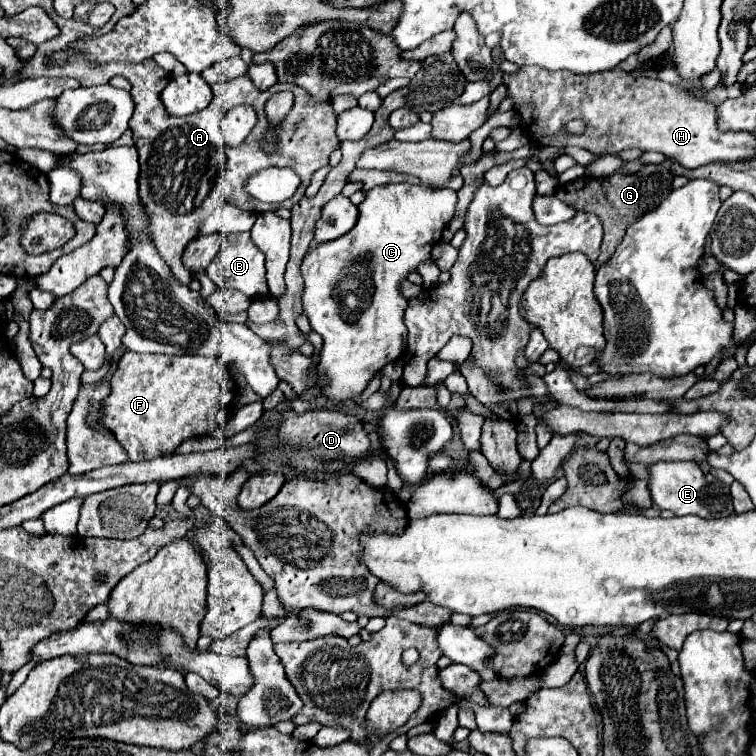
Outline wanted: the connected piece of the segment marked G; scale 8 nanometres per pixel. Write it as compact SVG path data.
M666 159L656 165L644 165L640 171L632 175L622 175L622 173L614 173L612 177L584 175L556 189L556 197L566 205L574 207L576 211L592 211L594 215L600 215L600 221L604 225L604 241L602 241L602 253L598 257L598 265L604 265L612 257L630 223L638 221L648 209L656 207L662 199L666 199L672 193L672 181L676 177L672 173L672 163L674 163L672 159Z

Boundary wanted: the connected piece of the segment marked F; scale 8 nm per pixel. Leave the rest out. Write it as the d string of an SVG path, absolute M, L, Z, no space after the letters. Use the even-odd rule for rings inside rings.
M126 351L124 357L118 361L118 367L112 375L112 391L104 399L102 409L102 425L114 433L116 439L122 443L128 457L136 463L152 461L156 457L164 457L176 451L176 447L192 437L208 435L218 425L222 409L234 397L234 381L228 371L212 357L201 355L160 355L160 353L135 353Z

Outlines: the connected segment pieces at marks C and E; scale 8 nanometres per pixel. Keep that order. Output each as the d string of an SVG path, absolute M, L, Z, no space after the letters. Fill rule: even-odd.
M410 183L378 185L366 191L364 201L358 205L358 221L346 235L320 243L306 253L300 265L304 277L302 313L308 317L312 329L324 339L318 371L324 371L330 377L330 383L322 385L322 381L318 381L318 385L326 397L338 401L356 397L386 363L396 361L402 353L406 353L408 331L402 315L408 299L400 291L400 281L406 281L420 263L430 259L432 247L456 213L456 203L456 191L452 189L426 189Z
M660 461L654 465L648 465L648 489L652 495L654 505L660 509L668 509L674 515L698 515L704 519L712 517L724 517L730 515L732 509L732 497L730 487L722 485L714 475L702 473L702 469L696 463L678 463L678 461Z

